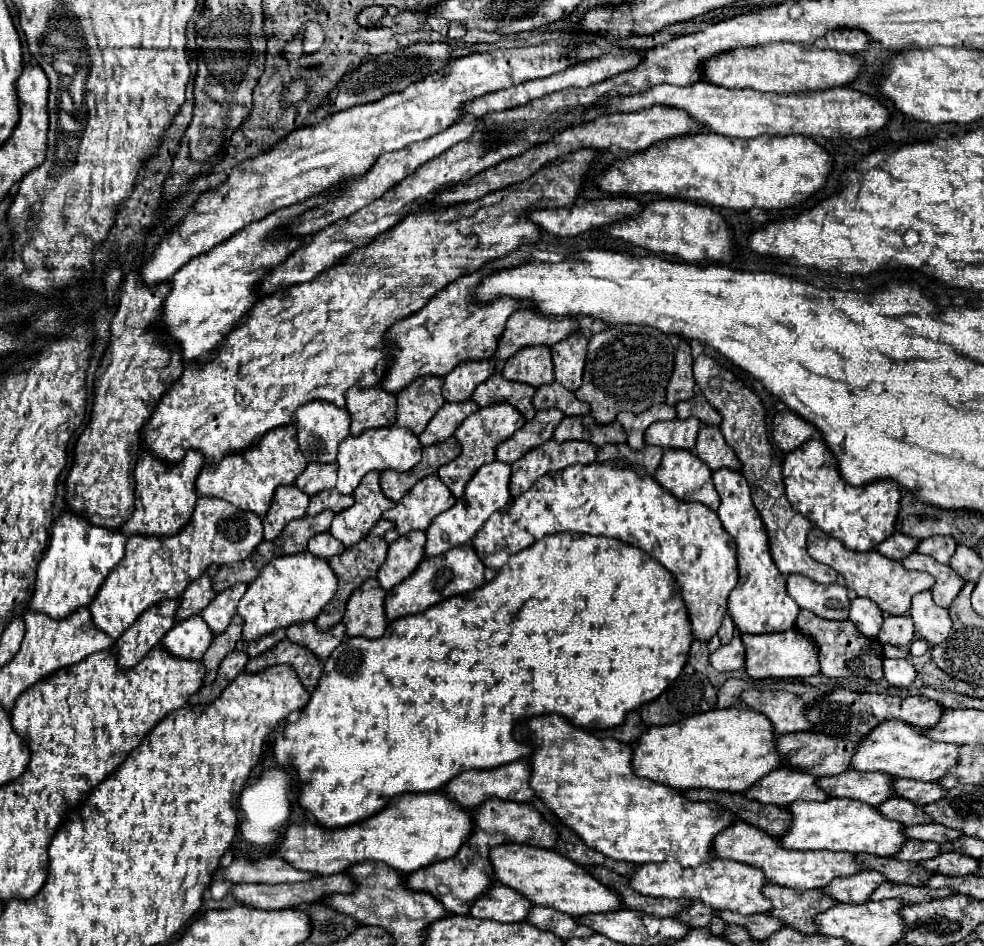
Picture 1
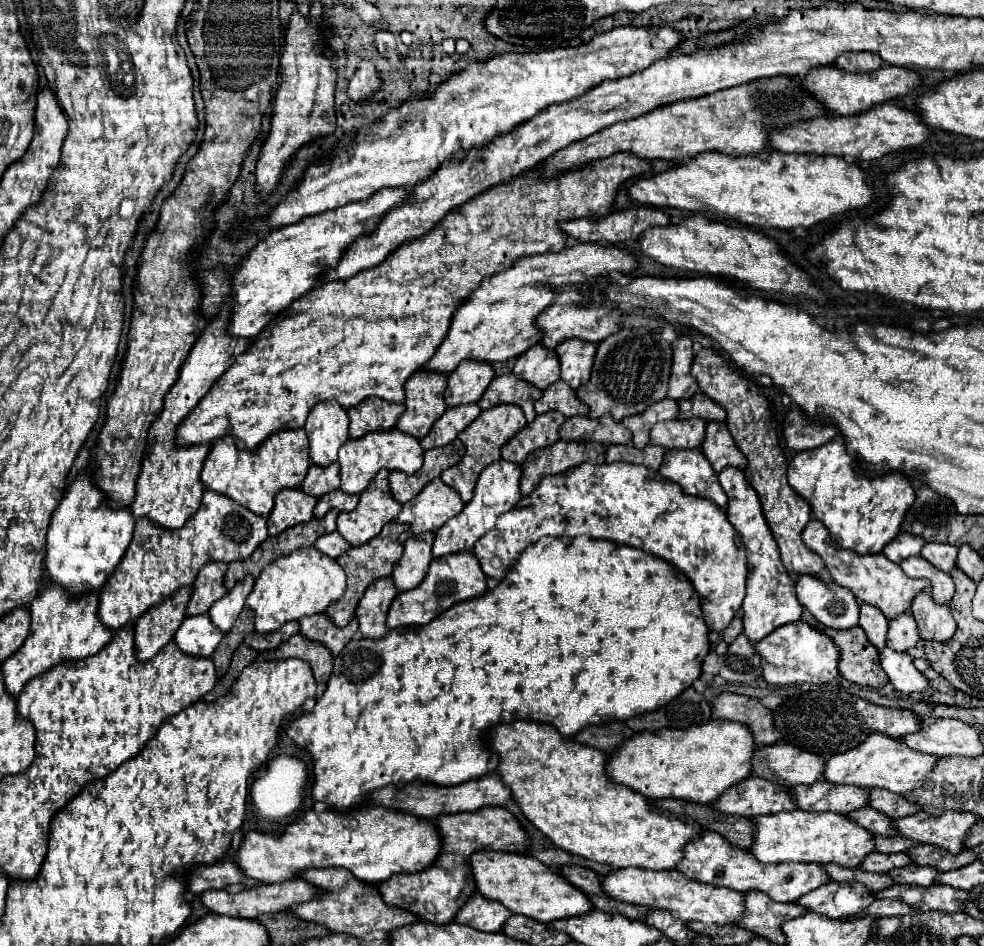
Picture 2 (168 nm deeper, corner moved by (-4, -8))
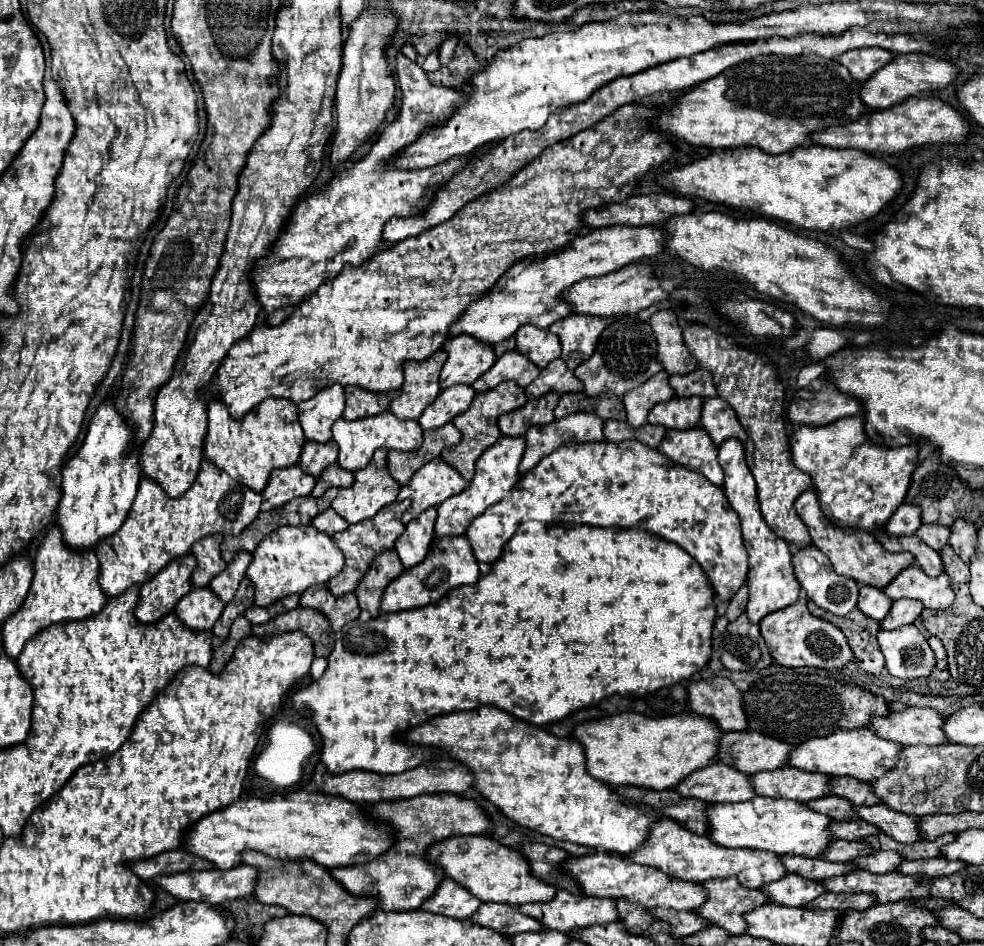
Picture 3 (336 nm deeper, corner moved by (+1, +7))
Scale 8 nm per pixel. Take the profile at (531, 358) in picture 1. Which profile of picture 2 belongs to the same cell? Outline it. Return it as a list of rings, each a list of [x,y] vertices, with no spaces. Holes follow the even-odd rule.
[[[536,344],[518,356],[514,374],[522,380],[530,380],[530,384],[540,390],[546,390],[550,384],[560,380],[560,362],[554,350],[544,348],[544,344]]]

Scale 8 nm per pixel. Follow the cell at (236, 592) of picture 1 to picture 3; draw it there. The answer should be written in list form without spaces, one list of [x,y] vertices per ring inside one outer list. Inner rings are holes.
[[[247,551],[237,553],[237,555],[233,557],[233,561],[227,565],[227,569],[225,569],[223,573],[219,573],[219,575],[211,581],[209,589],[211,589],[223,603],[229,603],[229,601],[233,599],[233,595],[235,595],[241,579],[245,577],[245,571],[247,571],[251,559],[253,559],[253,557],[251,557],[251,553],[247,553]]]

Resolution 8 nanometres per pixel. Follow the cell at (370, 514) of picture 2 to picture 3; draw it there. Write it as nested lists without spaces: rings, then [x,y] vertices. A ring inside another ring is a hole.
[[[377,449],[371,463],[361,469],[359,473],[355,473],[355,481],[351,487],[347,489],[339,489],[339,495],[335,497],[335,501],[331,503],[331,507],[337,511],[337,515],[341,515],[349,525],[355,525],[363,519],[373,517],[379,509],[383,509],[385,505],[393,503],[397,493],[399,493],[401,485],[393,481],[393,477],[387,471],[387,449]]]

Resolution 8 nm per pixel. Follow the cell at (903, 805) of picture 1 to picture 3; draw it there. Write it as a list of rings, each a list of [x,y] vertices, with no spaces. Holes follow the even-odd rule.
[[[829,795],[829,797],[823,797],[823,799],[815,799],[815,801],[809,801],[807,803],[811,809],[819,811],[819,813],[825,813],[829,815],[831,819],[835,821],[849,821],[849,819],[859,819],[855,817],[855,805],[851,805],[851,801],[843,801],[843,797],[835,797],[835,795]]]

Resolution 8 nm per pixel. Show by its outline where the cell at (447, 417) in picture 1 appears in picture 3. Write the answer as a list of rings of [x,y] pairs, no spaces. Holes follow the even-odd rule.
[[[453,385],[439,393],[439,397],[423,411],[419,425],[423,429],[439,429],[449,423],[453,417],[463,413],[475,397],[475,389],[471,385]]]

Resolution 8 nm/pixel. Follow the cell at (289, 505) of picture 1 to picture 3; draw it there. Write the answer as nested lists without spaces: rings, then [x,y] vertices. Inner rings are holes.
[[[299,465],[287,469],[275,469],[269,477],[267,487],[261,493],[263,497],[261,511],[271,511],[283,507],[291,499],[311,495],[313,487],[315,487],[315,477],[303,473]]]

